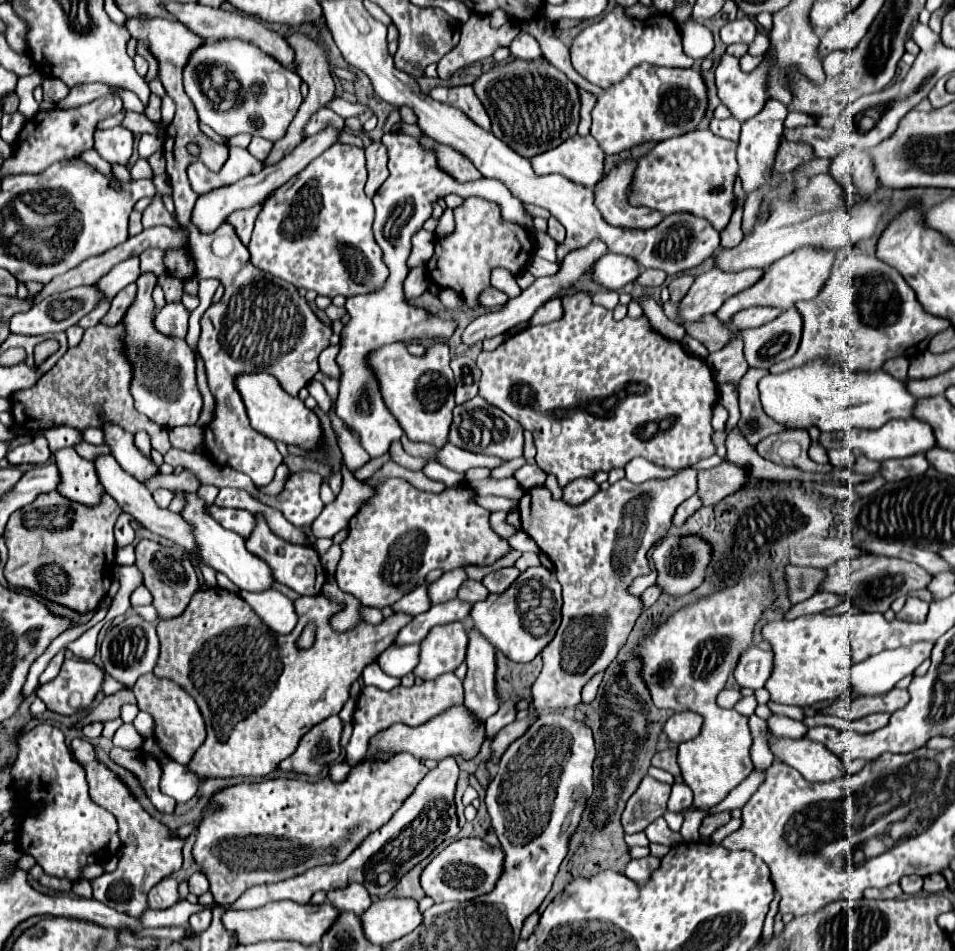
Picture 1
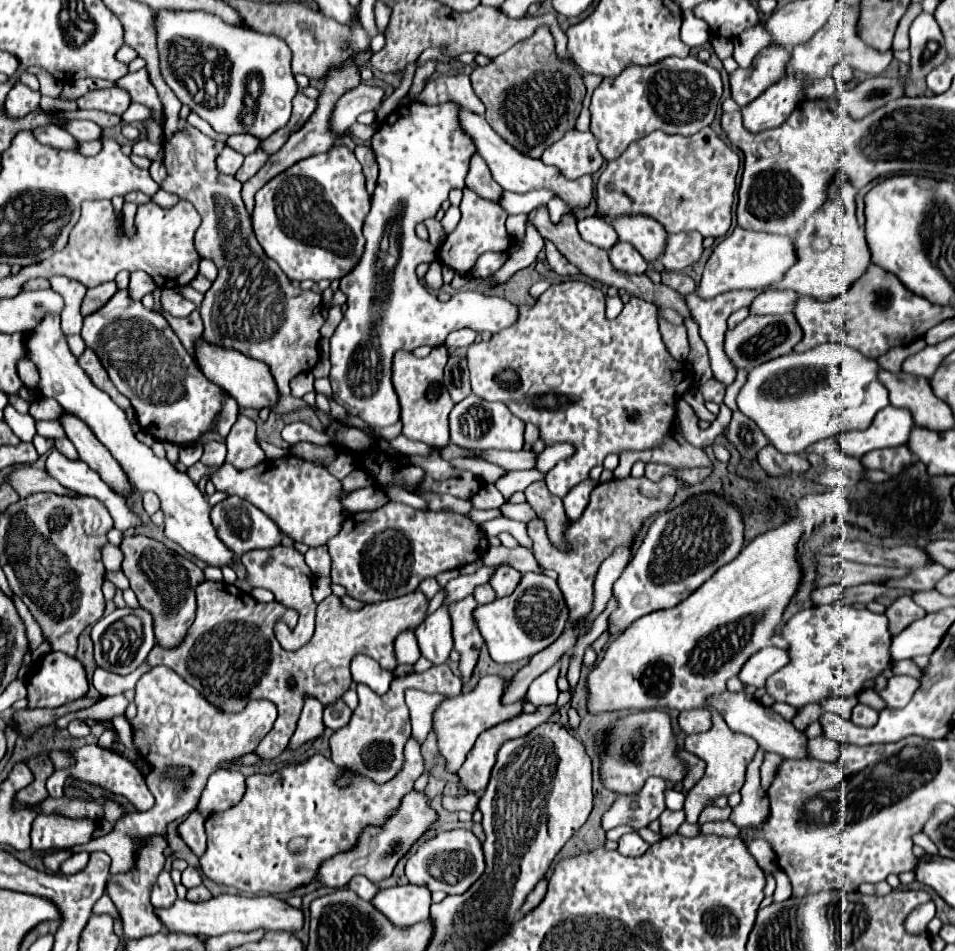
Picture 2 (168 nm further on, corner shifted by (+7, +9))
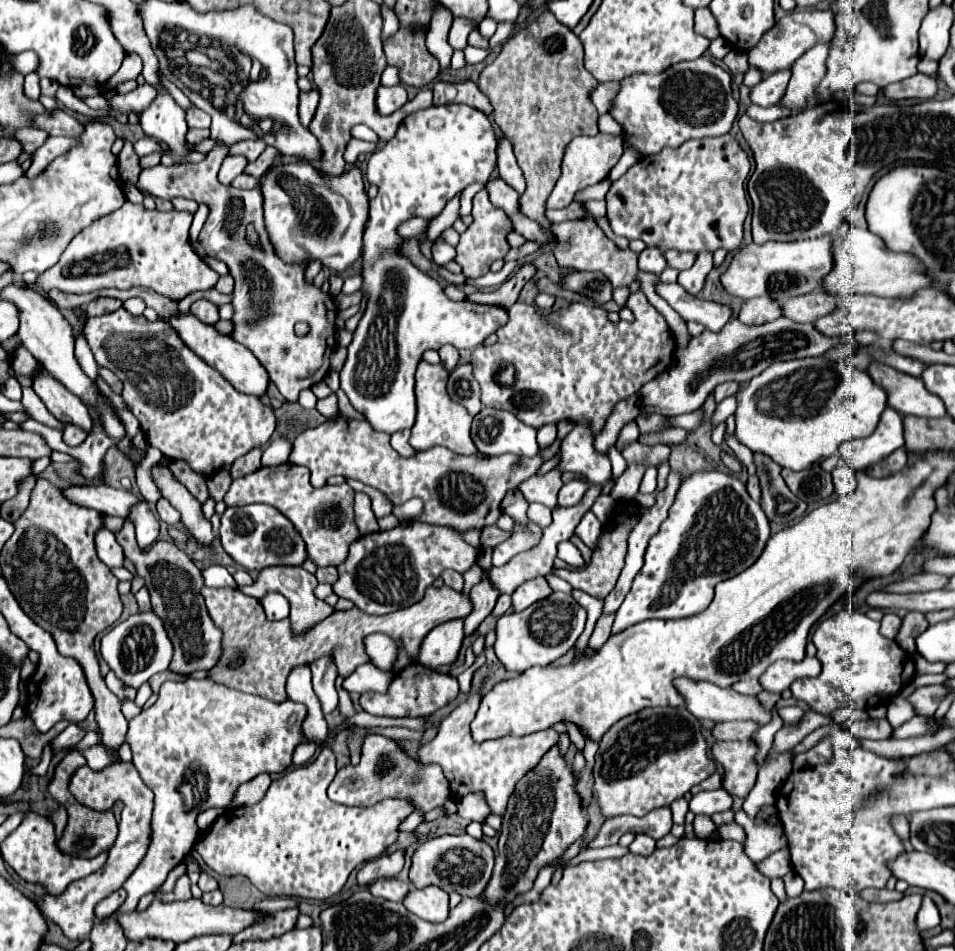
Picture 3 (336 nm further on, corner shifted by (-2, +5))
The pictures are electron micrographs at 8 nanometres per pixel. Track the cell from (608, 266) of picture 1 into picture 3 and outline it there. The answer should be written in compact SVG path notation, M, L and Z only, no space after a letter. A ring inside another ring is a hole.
M648 246L638 254L638 268L642 272L652 272L658 276L666 268L666 260L658 248Z

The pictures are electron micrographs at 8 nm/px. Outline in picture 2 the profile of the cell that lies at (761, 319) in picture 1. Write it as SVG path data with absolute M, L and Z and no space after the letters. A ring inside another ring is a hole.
M765 290L753 302L753 314L787 314L793 312L799 294L791 290Z

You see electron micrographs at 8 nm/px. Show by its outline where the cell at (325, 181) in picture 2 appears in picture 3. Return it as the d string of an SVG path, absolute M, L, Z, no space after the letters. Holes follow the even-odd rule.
M310 164L276 166L260 178L260 184L264 196L264 220L278 258L282 258L286 264L308 264L320 260L322 268L334 272L344 272L360 260L364 248L364 224L368 222L368 194L364 188L362 170L358 166L352 166L340 176L320 174Z

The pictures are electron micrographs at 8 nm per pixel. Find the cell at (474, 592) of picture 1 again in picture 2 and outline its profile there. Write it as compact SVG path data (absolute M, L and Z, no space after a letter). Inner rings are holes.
M485 584L485 586L481 586L481 588L475 588L473 596L475 596L475 600L477 600L479 604L489 604L489 602L493 602L493 600L497 598L495 590L493 590L489 584Z

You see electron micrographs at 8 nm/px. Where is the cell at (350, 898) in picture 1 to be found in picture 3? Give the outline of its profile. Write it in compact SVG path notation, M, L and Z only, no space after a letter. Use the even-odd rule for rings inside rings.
M386 878L386 880L376 880L368 886L368 892L372 892L372 896L378 898L386 898L386 900L394 900L400 902L406 894L408 894L410 886L406 882L400 882L396 878Z

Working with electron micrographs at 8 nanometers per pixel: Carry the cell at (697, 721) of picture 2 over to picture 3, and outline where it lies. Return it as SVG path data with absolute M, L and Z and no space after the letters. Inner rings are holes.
M718 722L712 728L712 736L716 740L744 740L754 734L758 728L756 722Z

